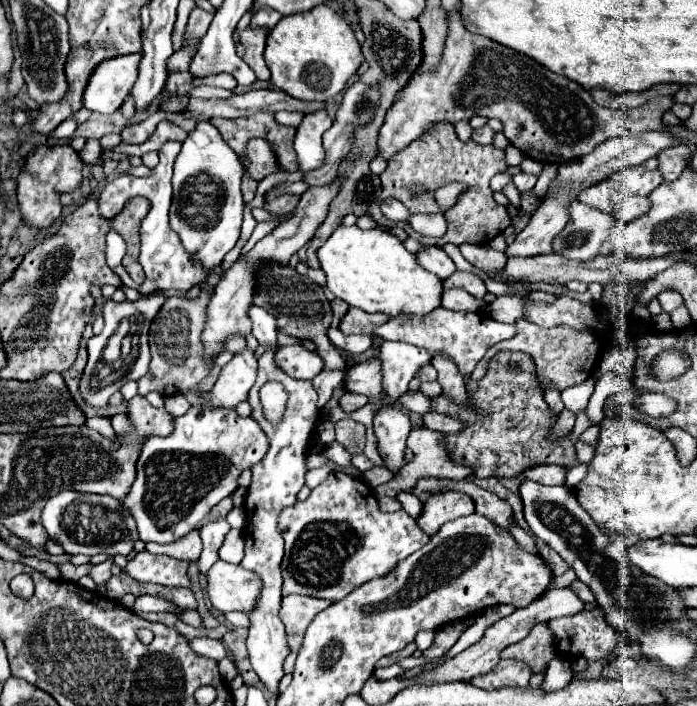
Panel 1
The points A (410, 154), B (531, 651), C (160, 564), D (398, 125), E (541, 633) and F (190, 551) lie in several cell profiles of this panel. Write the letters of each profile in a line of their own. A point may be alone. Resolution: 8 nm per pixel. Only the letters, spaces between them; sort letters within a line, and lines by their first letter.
A
B E
C
D
F

